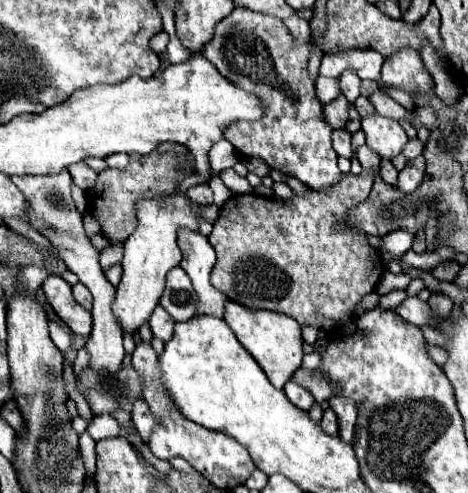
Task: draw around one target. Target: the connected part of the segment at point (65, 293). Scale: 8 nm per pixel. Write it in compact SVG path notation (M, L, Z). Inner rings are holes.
M50 273L42 283L42 291L54 313L72 329L72 333L86 337L92 325L92 315L74 301L72 287L62 277Z

